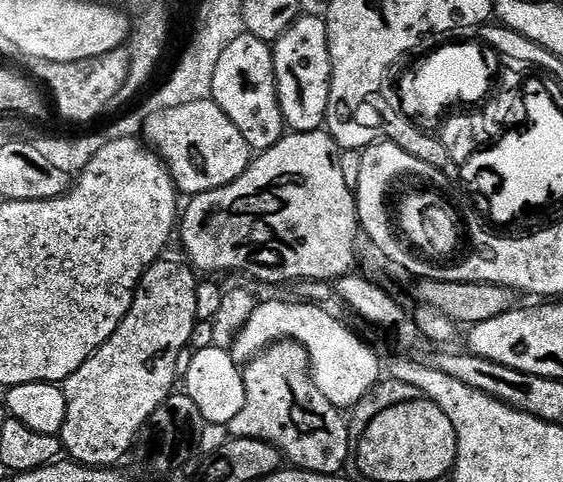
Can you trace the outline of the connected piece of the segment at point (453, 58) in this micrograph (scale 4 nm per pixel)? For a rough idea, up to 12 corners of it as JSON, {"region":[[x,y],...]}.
{"region":[[441,45],[409,81],[443,117],[491,95],[503,53]]}

